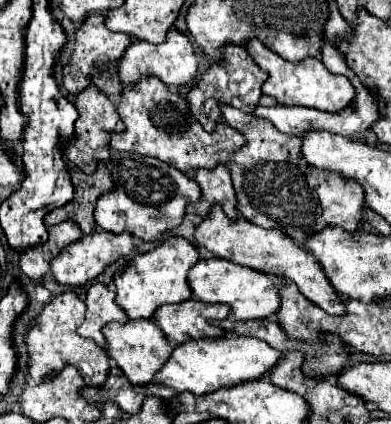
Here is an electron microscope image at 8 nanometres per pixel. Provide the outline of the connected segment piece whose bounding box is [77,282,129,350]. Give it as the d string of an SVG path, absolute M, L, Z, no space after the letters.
M95 282L87 292L87 316L85 322L77 328L77 332L85 338L93 338L101 348L107 350L103 326L109 322L129 322L127 314L115 304L115 292L111 292L105 284Z

